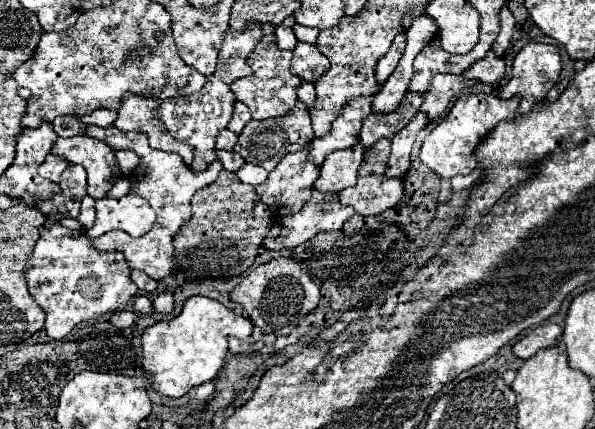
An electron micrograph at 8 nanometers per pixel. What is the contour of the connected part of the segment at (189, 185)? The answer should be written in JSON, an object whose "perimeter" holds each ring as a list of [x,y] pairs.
{"perimeter":[[[88,125],[86,127],[86,135],[100,137],[112,149],[132,149],[140,157],[140,169],[138,169],[138,173],[134,173],[130,177],[130,183],[132,183],[130,193],[146,199],[152,205],[152,209],[156,211],[156,223],[142,237],[130,237],[128,233],[122,233],[122,231],[110,231],[110,233],[104,233],[102,237],[92,239],[92,245],[98,251],[122,251],[126,261],[128,261],[128,265],[130,265],[130,269],[140,269],[148,277],[152,277],[156,281],[168,277],[172,273],[172,267],[174,267],[172,237],[192,217],[192,213],[190,213],[190,199],[192,199],[192,195],[198,189],[202,189],[202,187],[206,187],[206,185],[216,181],[218,173],[222,171],[222,163],[214,161],[210,167],[206,167],[206,171],[192,173],[178,153],[166,153],[166,151],[152,149],[148,145],[148,135],[146,133],[136,133],[136,131],[122,133],[114,125],[110,125],[110,127]]]}

